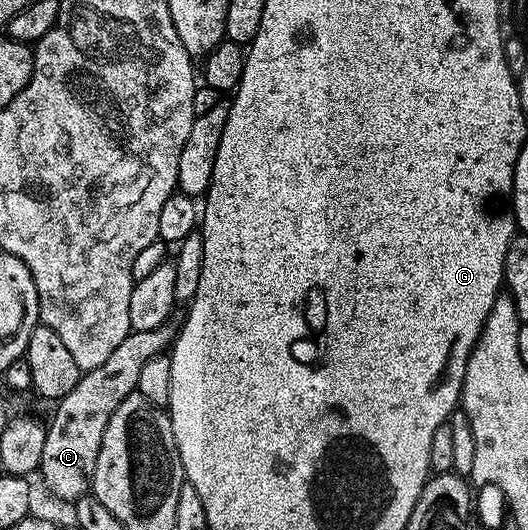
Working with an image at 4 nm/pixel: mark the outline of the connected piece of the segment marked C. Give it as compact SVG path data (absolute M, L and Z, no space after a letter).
M164 326L144 332L131 331L125 342L121 342L121 346L117 346L117 350L109 354L109 358L105 358L101 366L93 366L93 370L82 373L77 386L73 386L73 390L69 390L69 394L65 394L65 398L61 398L54 405L55 413L51 416L51 424L46 425L45 451L41 454L37 476L38 479L43 479L44 486L57 499L74 502L91 492L91 479L97 466L97 454L101 450L101 438L105 438L105 426L109 418L113 418L113 410L117 410L117 406L121 406L121 402L125 402L125 398L129 398L129 394L136 391L137 378L141 378L141 369L145 362L168 351L173 340L173 332L169 329L170 327Z

